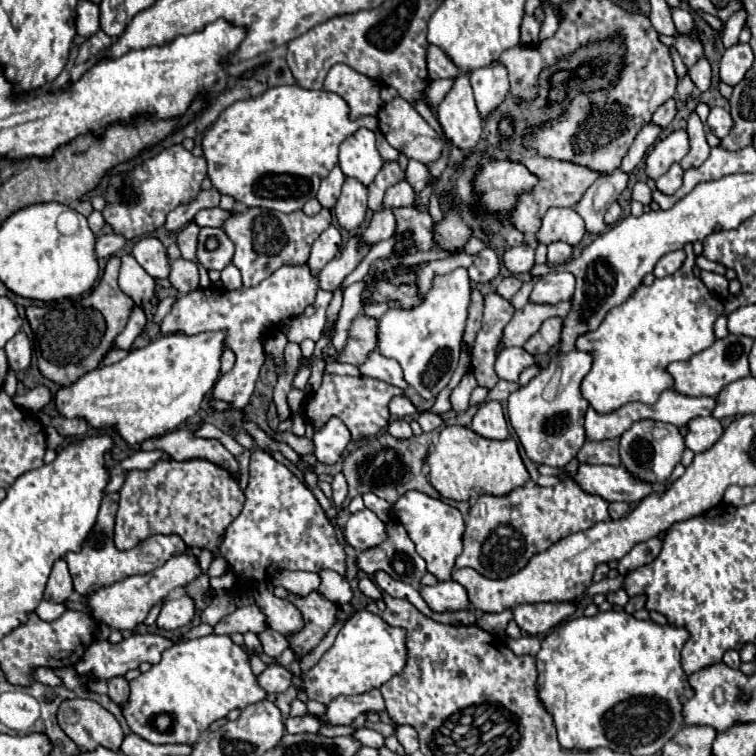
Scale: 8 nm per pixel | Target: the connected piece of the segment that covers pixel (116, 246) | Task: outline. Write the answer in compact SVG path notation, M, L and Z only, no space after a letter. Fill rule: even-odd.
M115 233L103 235L95 243L95 255L97 255L97 259L107 259L107 257L115 255L125 243L127 243L127 239L121 235L115 235Z

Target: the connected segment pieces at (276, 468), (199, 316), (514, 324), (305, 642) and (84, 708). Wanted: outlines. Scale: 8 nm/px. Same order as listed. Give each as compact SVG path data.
M261 449L251 455L245 505L237 519L227 527L221 553L227 559L229 569L235 571L237 581L261 583L283 569L333 569L345 575L345 553L337 543L335 529L319 501L299 477Z
M355 233L349 237L347 247L343 249L343 255L339 259L333 259L321 269L321 273L313 275L309 273L309 265L295 265L295 267L281 267L277 269L271 277L261 281L257 287L241 287L237 291L227 291L223 287L207 287L207 289L197 289L189 295L181 295L171 311L165 315L161 321L161 333L185 333L185 335L197 335L201 331L227 331L225 347L231 349L237 355L235 367L223 375L223 381L217 381L213 387L213 397L229 403L235 411L245 409L249 403L255 383L259 379L259 371L265 363L265 353L263 353L263 341L265 337L273 335L283 327L285 319L295 319L299 317L309 305L313 305L315 295L319 289L335 291L341 281L365 259L369 253L371 245L359 245L363 235Z
M531 301L515 311L513 319L509 321L509 325L505 327L505 335L499 347L523 347L523 343L535 335L541 327L541 323L549 317L565 317L567 311L571 307L571 301L563 301L557 305L533 305Z
M317 589L305 597L289 593L287 599L303 615L303 629L287 635L287 641L295 653L295 659L301 661L301 657L311 653L319 645L319 641L329 633L329 629L337 623L339 607L329 599L325 599Z
M91 699L63 701L57 711L57 721L79 749L85 751L97 747L119 751L121 741L125 739L119 721Z

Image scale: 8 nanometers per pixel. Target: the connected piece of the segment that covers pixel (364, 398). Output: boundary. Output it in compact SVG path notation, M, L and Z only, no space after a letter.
M323 375L323 383L317 389L315 395L311 395L303 409L307 423L313 425L315 431L325 427L325 423L331 417L339 417L345 427L351 433L351 441L359 443L365 437L377 435L381 429L385 429L391 421L389 413L389 401L397 395L405 395L403 389L397 389L395 385L371 379L371 377L347 377L347 375Z

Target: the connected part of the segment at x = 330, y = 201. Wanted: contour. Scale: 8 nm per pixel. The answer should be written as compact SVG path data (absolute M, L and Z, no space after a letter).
M335 167L323 181L321 181L321 187L317 191L317 199L323 207L327 209L333 209L333 205L337 203L337 197L341 195L341 187L343 187L343 181L345 181L345 175L339 167Z

